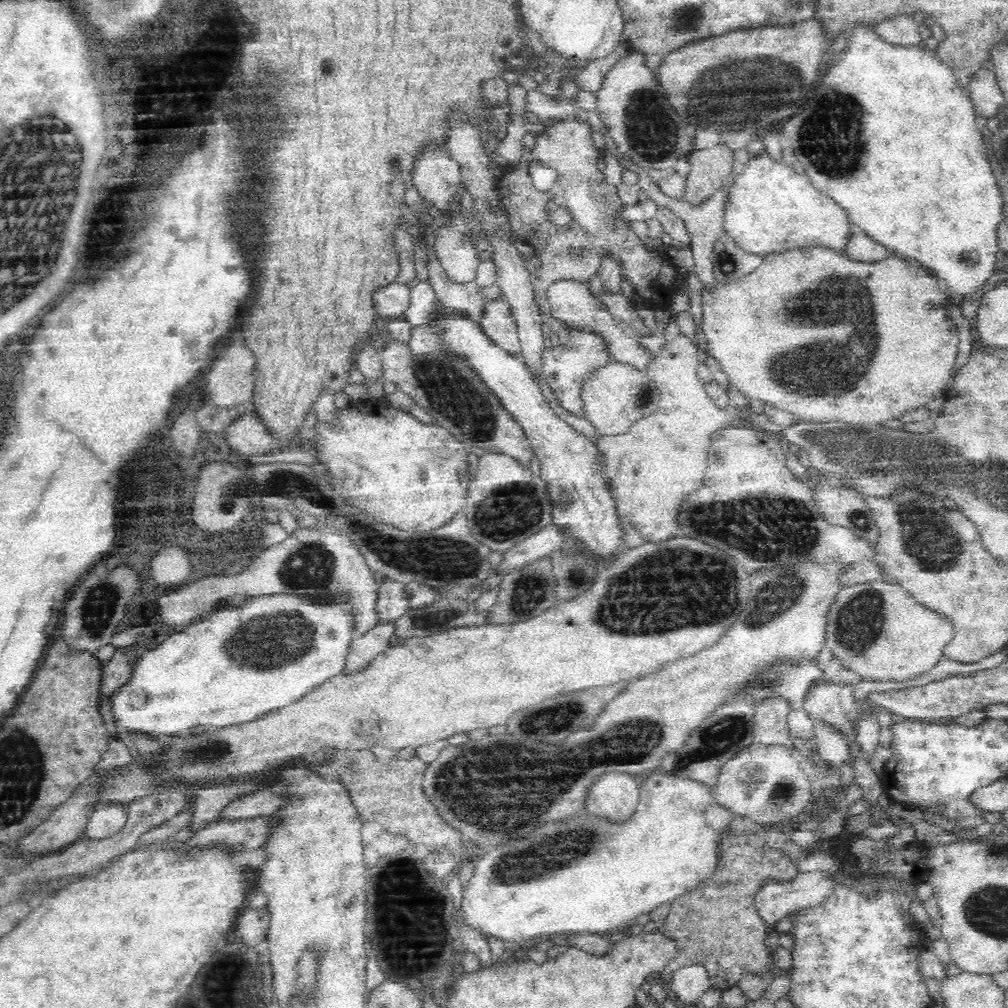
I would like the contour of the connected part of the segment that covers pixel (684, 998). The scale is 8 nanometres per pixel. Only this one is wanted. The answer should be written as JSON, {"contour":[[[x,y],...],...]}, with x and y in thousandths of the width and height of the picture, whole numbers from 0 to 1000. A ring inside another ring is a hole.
{"contour":[[[692,955],[674,960],[664,976],[667,978],[667,984],[680,997],[690,995],[706,980],[701,960]]]}

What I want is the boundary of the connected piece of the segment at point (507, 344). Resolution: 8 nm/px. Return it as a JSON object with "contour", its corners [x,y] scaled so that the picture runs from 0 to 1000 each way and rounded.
{"contour":[[[497,294],[481,302],[480,313],[475,321],[480,332],[493,344],[508,353],[515,352],[513,321],[506,311],[504,301]]]}

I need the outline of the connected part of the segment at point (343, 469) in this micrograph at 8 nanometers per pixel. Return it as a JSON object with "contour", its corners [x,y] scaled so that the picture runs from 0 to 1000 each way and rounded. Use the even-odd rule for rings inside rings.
{"contour":[[[382,393],[349,397],[346,406],[336,408],[333,423],[315,419],[307,435],[312,436],[313,431],[317,459],[324,464],[329,484],[377,518],[397,526],[431,526],[459,506],[466,479],[464,443],[442,425],[420,420],[408,410],[390,404]]]}

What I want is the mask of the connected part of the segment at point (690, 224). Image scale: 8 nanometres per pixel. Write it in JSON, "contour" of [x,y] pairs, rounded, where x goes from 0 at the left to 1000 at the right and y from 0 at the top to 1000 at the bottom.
{"contour":[[[723,181],[718,186],[709,188],[704,196],[700,196],[694,202],[685,202],[685,199],[679,195],[667,198],[667,196],[662,195],[655,188],[653,188],[654,185],[651,185],[651,183],[649,183],[649,187],[645,187],[647,190],[643,190],[644,196],[647,196],[652,204],[662,204],[680,220],[686,235],[685,246],[688,250],[688,258],[689,259],[688,268],[697,282],[697,289],[702,289],[702,291],[705,291],[712,282],[710,273],[707,271],[707,250],[712,236],[717,231],[716,212],[718,212],[718,204],[720,204],[720,194],[722,194],[720,186],[722,184]]]}

